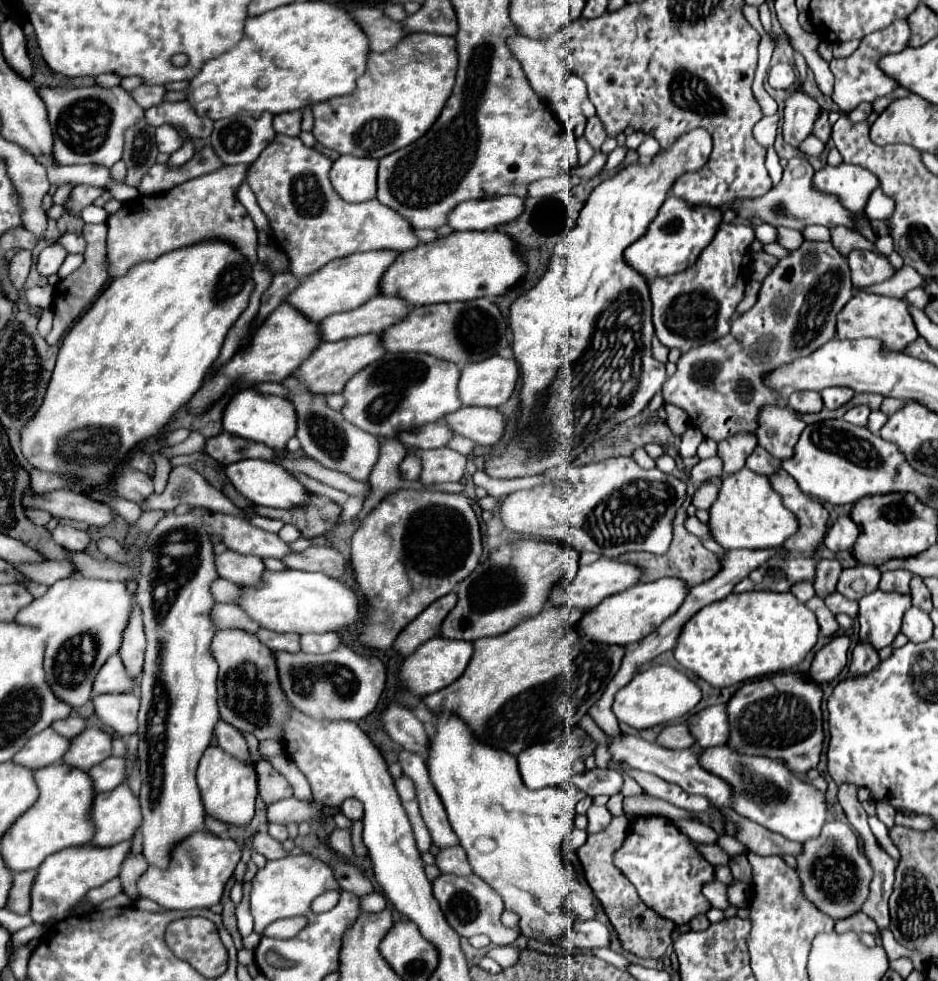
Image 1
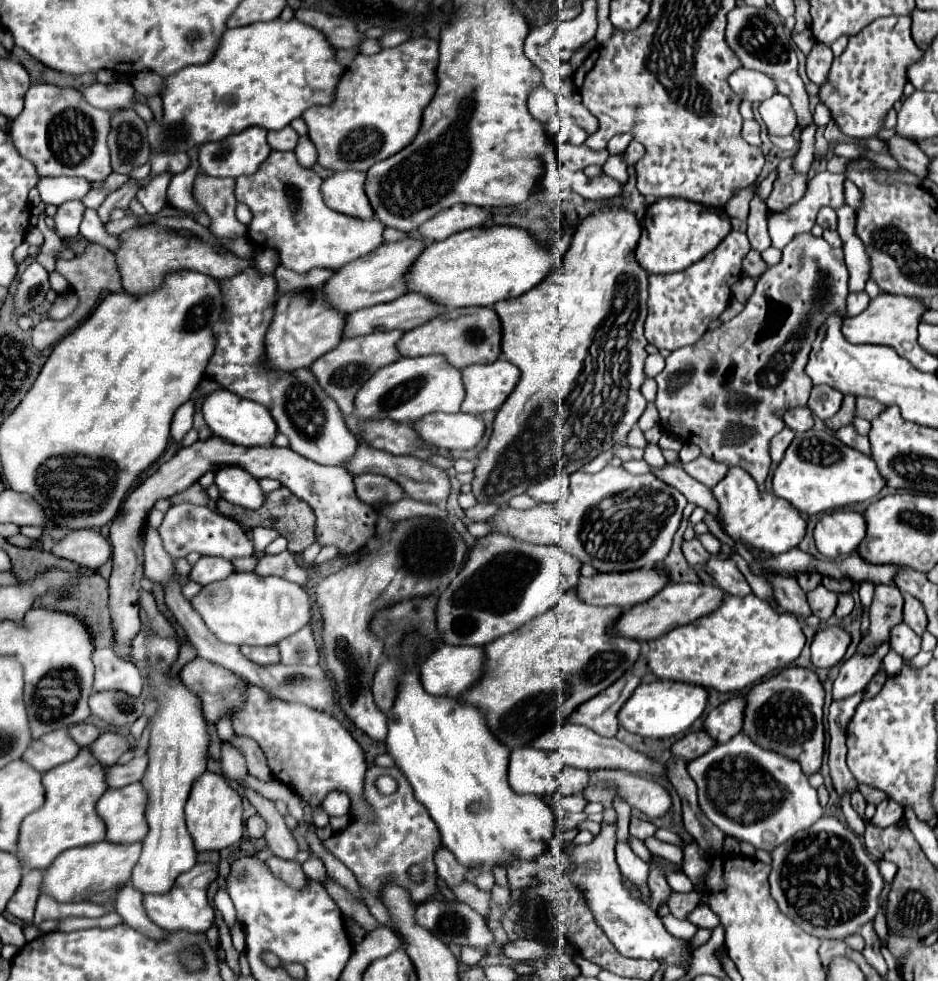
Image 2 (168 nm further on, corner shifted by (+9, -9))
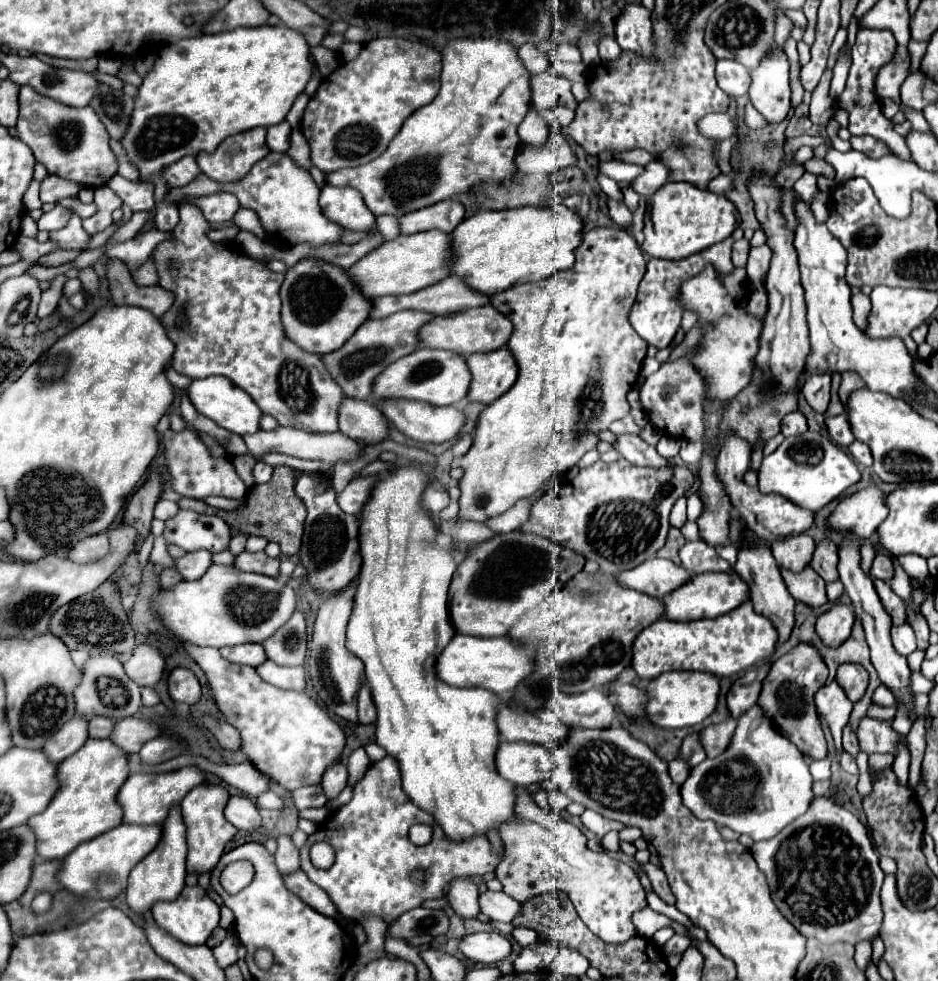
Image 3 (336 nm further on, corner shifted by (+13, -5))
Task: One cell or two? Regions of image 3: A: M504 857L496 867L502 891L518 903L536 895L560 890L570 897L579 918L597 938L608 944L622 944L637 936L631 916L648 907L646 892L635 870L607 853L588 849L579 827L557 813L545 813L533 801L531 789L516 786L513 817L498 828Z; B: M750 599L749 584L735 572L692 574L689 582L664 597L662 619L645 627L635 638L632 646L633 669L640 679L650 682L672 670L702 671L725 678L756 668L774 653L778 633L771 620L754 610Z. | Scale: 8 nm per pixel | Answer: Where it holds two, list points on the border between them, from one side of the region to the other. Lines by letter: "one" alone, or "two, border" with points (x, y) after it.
A: one
B: two, border (749, 602), (745, 601), (732, 610), (710, 618), (686, 621), (674, 621), (663, 618)

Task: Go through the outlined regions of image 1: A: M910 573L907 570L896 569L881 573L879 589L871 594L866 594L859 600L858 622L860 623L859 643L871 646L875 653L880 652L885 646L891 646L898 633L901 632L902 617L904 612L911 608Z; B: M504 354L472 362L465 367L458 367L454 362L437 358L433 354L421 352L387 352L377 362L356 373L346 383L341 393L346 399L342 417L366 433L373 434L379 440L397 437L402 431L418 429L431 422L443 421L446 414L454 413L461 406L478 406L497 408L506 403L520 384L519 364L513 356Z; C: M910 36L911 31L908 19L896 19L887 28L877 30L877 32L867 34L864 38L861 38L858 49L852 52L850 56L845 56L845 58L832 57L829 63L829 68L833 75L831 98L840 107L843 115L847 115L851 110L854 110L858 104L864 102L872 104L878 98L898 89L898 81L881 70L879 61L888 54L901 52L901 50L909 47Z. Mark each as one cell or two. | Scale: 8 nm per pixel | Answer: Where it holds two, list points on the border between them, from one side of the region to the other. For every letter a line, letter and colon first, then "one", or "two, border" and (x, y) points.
A: two, border (879, 589), (886, 592), (908, 595)
B: two, border (462, 368), (457, 382), (457, 393), (462, 405)
C: one

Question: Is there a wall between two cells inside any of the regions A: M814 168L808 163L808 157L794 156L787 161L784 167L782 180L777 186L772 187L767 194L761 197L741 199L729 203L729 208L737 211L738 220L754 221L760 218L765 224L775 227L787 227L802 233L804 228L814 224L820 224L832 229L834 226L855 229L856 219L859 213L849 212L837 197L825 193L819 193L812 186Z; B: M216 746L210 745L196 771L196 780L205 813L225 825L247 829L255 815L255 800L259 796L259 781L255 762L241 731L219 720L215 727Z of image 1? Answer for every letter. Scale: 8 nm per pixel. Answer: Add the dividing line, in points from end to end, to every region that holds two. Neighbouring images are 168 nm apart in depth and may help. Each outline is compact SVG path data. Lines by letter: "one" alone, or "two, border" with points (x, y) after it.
A: one
B: two, border (216, 745), (237, 760), (244, 761), (254, 767)

